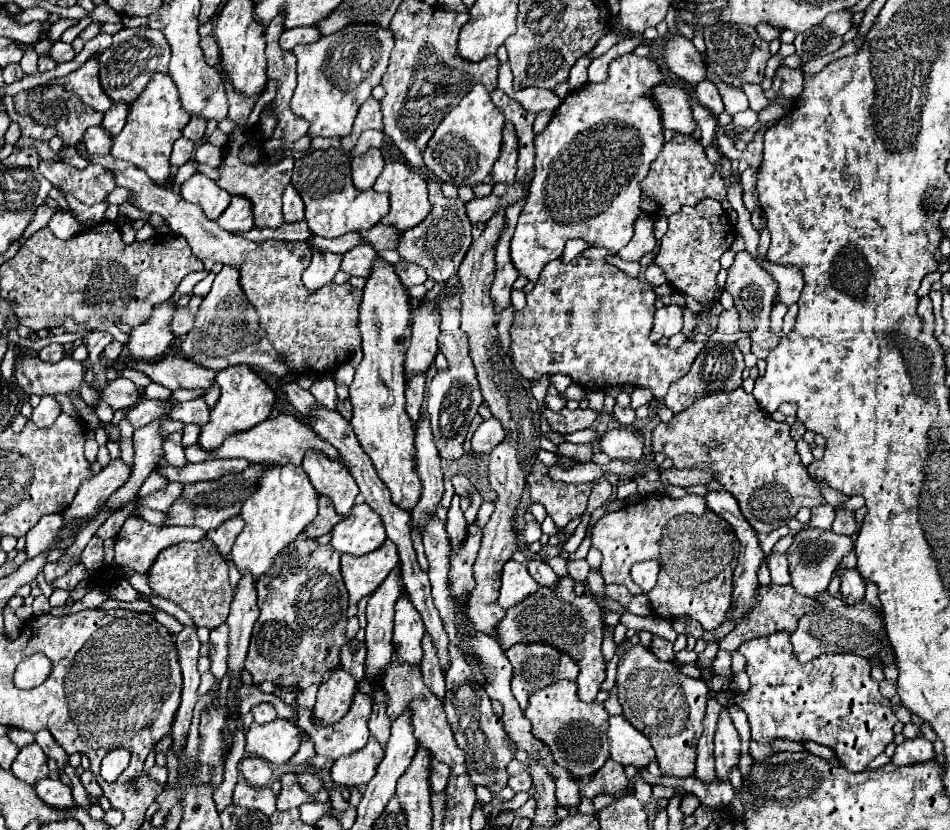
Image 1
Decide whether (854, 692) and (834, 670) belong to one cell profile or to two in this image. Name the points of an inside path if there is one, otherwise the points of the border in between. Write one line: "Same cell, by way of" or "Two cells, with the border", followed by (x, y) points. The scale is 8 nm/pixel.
Same cell, by way of (842, 679)

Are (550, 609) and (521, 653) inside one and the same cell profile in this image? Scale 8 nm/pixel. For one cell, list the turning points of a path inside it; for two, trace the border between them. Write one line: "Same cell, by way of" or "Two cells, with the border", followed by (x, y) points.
Two cells, with the border (505, 651), (519, 643), (552, 645), (556, 650), (567, 654), (572, 660), (576, 661), (580, 669), (576, 681)

